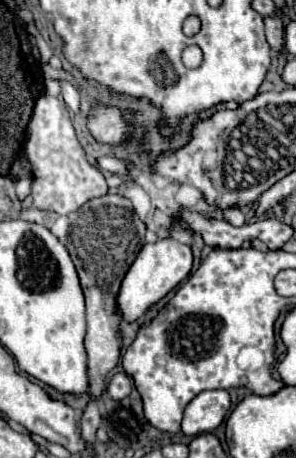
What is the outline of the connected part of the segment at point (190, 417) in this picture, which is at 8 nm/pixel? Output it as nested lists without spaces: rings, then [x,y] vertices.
[[[202,391],[186,407],[182,431],[190,437],[214,431],[224,421],[228,409],[230,409],[228,391]]]

